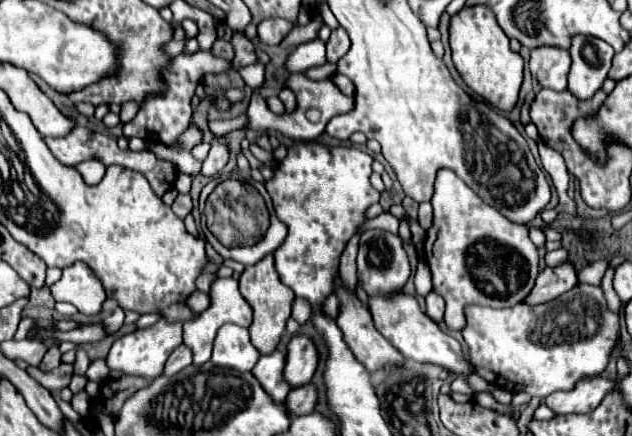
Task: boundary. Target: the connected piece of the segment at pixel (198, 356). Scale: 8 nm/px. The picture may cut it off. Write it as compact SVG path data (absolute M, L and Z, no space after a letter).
M218 278L212 282L210 286L210 306L196 316L196 320L190 320L184 324L184 344L188 348L192 348L194 352L194 364L204 364L210 360L210 354L212 354L212 342L214 342L214 336L216 336L216 330L230 322L230 324L236 324L236 326L244 326L248 328L248 324L252 322L253 311L250 308L250 304L242 298L240 290L238 290L238 282L234 278Z

